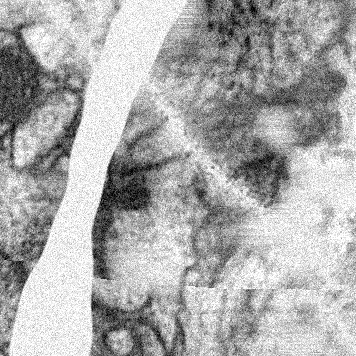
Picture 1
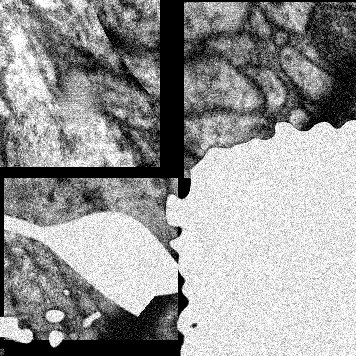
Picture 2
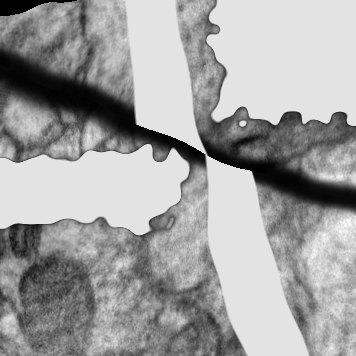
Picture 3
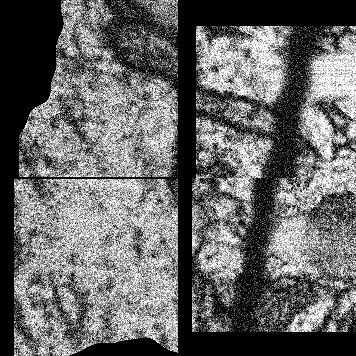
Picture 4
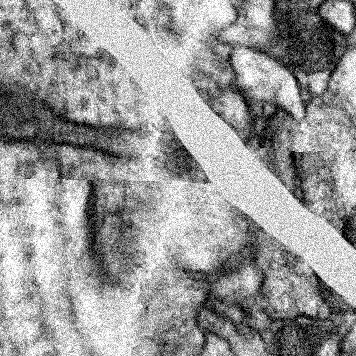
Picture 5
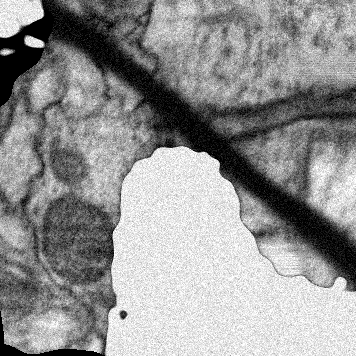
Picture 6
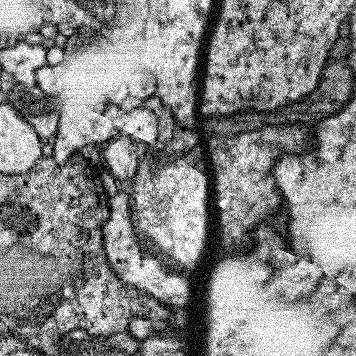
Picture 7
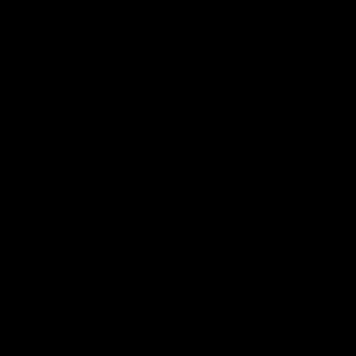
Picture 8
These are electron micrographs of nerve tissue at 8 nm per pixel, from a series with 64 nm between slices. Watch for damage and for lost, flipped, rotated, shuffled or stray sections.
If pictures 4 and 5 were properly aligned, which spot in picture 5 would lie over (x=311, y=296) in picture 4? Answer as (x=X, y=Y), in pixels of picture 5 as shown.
(x=325, y=332)

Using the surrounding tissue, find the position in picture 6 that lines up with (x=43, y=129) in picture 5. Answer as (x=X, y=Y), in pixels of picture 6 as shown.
(x=324, y=104)

